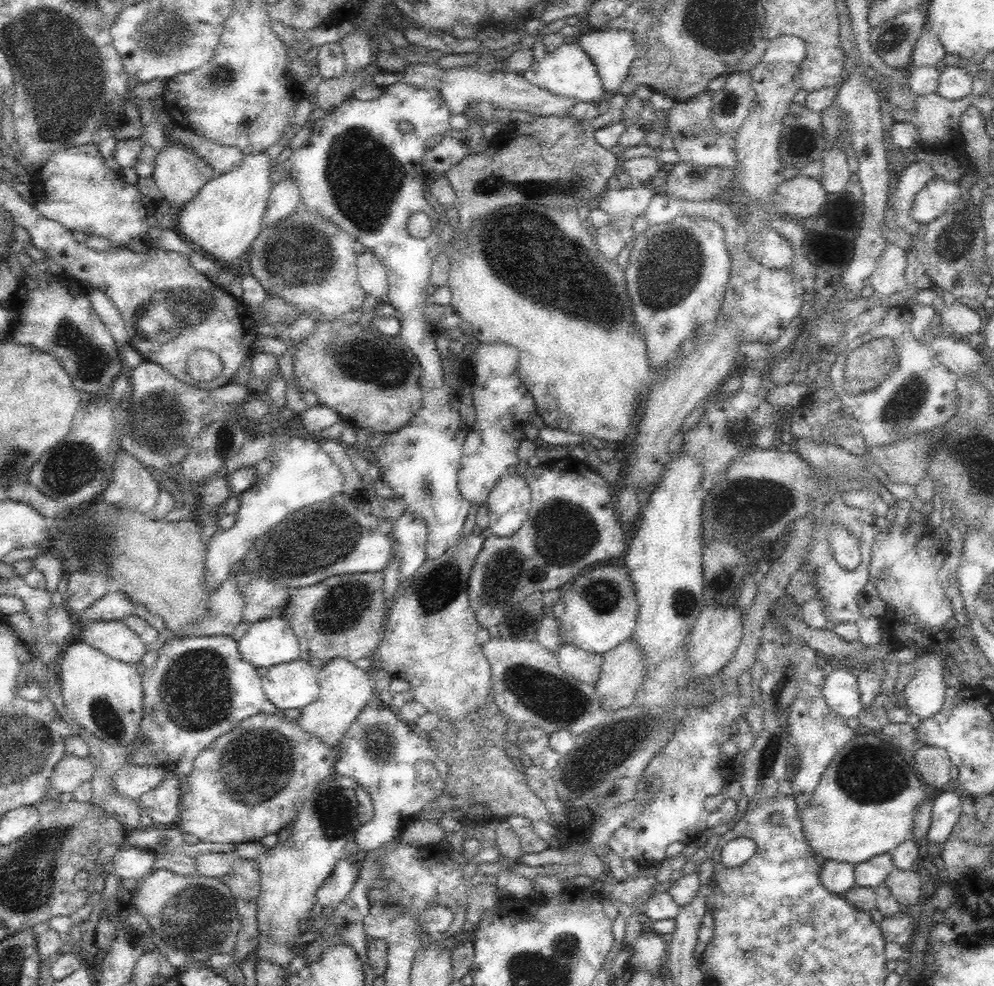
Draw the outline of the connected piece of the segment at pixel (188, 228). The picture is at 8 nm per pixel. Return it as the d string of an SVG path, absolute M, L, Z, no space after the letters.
M266 152L250 154L246 155L240 166L231 168L224 174L214 176L212 180L209 180L200 188L192 200L182 206L178 215L177 233L184 240L188 240L192 246L200 247L204 254L208 253L208 256L212 255L224 262L237 261L248 248L251 248L252 243L263 228L261 225L262 217L272 190L270 173L276 168L276 165L273 165L274 163L274 160Z

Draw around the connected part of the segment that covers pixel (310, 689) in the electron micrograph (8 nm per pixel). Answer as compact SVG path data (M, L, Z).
M300 658L292 660L292 662L280 663L268 667L266 675L261 676L263 691L268 700L280 708L281 711L288 710L288 708L301 710L307 704L314 702L319 695L318 671L319 668Z

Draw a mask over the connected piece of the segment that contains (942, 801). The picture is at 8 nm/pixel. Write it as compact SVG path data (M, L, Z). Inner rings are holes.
M946 789L933 800L932 816L927 839L942 844L952 834L952 830L962 814L962 796L959 791Z

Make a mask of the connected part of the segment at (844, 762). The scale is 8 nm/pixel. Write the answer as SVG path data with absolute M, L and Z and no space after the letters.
M854 734L834 756L808 806L799 812L804 838L815 854L825 860L857 865L878 854L892 855L896 846L911 837L916 810L927 802L926 786L914 774L916 771L910 758L902 758L894 747L872 734Z

